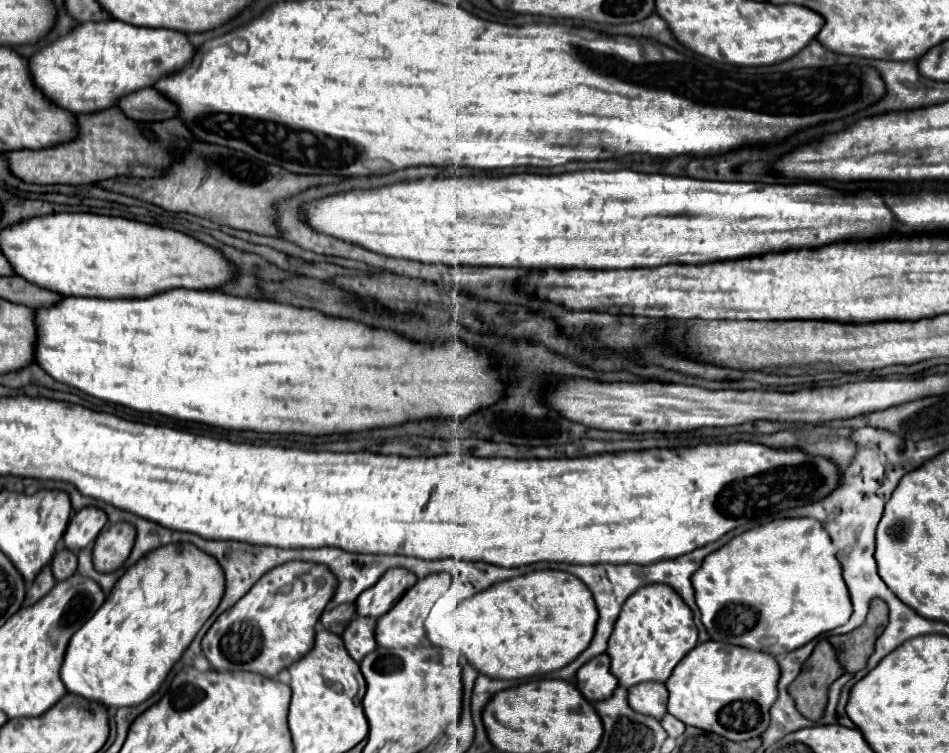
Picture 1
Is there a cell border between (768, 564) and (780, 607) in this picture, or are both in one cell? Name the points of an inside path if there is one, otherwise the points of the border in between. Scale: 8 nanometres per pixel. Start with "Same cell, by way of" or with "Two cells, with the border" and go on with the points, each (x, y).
Same cell, by way of (785, 597)

